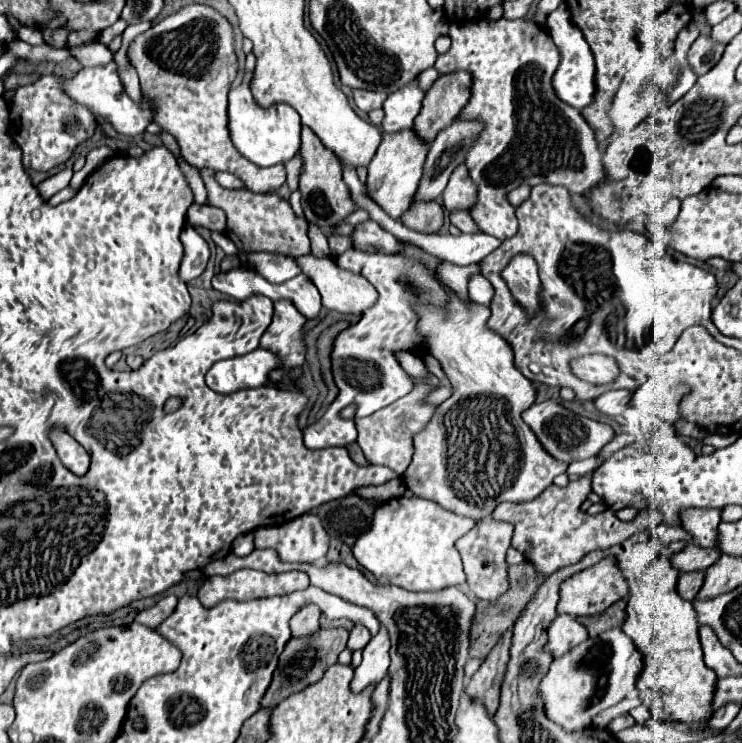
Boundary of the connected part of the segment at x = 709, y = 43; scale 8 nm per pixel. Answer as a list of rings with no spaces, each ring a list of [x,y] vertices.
[[[698,36],[688,52],[688,62],[692,64],[694,72],[698,76],[702,76],[718,64],[718,60],[724,54],[724,48],[726,48],[726,44],[716,42],[710,36]]]

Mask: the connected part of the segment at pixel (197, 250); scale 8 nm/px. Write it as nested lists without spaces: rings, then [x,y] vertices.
[[[186,224],[180,240],[184,244],[184,256],[180,264],[180,279],[187,283],[204,272],[206,262],[210,258],[210,246],[196,232],[196,228],[192,224]]]

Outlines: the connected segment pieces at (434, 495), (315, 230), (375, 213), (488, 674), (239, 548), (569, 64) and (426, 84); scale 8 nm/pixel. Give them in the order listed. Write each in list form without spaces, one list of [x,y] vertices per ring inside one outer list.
[[[450,292],[446,312],[420,308],[418,332],[428,338],[428,350],[436,356],[454,386],[452,396],[438,406],[428,426],[414,436],[414,458],[404,472],[404,484],[420,498],[482,520],[500,502],[528,502],[544,492],[568,464],[548,456],[536,434],[524,424],[522,412],[536,400],[536,386],[514,366],[512,346],[488,330],[488,306],[462,304]]]
[[[308,222],[308,236],[311,241],[311,253],[316,257],[326,257],[330,254],[327,236],[315,224]]]
[[[350,166],[344,168],[344,182],[348,184],[356,206],[358,206],[358,208],[366,208],[366,210],[370,212],[372,220],[376,220],[378,224],[382,224],[382,226],[384,226],[386,230],[390,230],[394,236],[398,236],[398,238],[402,238],[402,240],[406,240],[406,242],[412,242],[412,244],[416,244],[418,248],[422,248],[424,252],[428,252],[428,254],[432,254],[432,256],[440,256],[442,260],[448,260],[448,262],[452,262],[452,264],[468,266],[468,264],[480,262],[480,260],[484,260],[484,256],[488,256],[490,252],[494,252],[494,250],[502,244],[498,238],[492,238],[492,236],[488,236],[488,234],[460,234],[460,236],[446,234],[446,236],[442,236],[442,234],[420,234],[420,232],[414,232],[414,230],[406,228],[400,220],[390,218],[380,206],[376,206],[372,200],[368,200],[368,198],[364,196],[364,186],[362,186],[362,182],[358,180],[358,176],[354,174],[354,170],[350,170]]]
[[[506,632],[502,642],[488,654],[480,670],[472,676],[466,686],[466,696],[480,700],[488,708],[488,716],[494,716],[500,702],[500,686],[504,680],[504,668],[508,664],[508,648],[510,648],[512,632]]]
[[[244,534],[244,536],[238,536],[236,540],[234,540],[234,554],[236,556],[246,556],[246,554],[250,554],[252,550],[254,550],[254,536],[252,534]]]
[[[564,2],[548,16],[546,22],[548,22],[548,28],[550,28],[554,44],[562,52],[562,62],[560,62],[560,68],[558,68],[558,72],[554,76],[554,90],[556,90],[558,98],[562,98],[566,104],[582,110],[588,104],[592,104],[594,94],[596,94],[596,64],[594,64],[594,56],[592,56],[592,52],[588,48],[588,42],[584,40],[584,34],[570,20],[570,14],[568,14]]]
[[[434,67],[425,70],[418,76],[420,88],[422,88],[424,92],[427,92],[430,89],[430,86],[432,86],[439,77],[440,73]]]

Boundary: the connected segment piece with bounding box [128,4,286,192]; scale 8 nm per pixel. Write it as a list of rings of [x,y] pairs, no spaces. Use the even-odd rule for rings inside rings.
[[[188,4],[174,12],[172,16],[164,18],[162,22],[154,24],[150,30],[138,34],[134,42],[128,48],[128,58],[132,66],[138,70],[142,94],[154,100],[156,116],[154,122],[160,124],[166,132],[170,132],[182,150],[184,160],[196,168],[212,168],[222,170],[238,176],[248,190],[252,192],[272,192],[278,190],[286,182],[286,170],[284,164],[276,164],[272,168],[260,168],[252,164],[250,160],[244,160],[240,152],[236,152],[236,146],[232,144],[228,136],[228,92],[232,82],[238,74],[238,58],[234,52],[234,32],[232,24],[220,16],[220,12],[212,10],[206,4]]]

